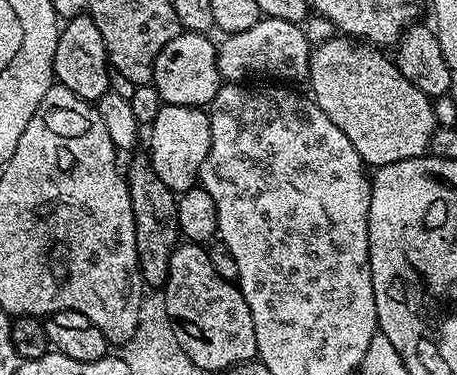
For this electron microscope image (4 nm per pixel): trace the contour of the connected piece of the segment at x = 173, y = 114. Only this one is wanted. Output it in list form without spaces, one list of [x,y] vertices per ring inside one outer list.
[[[161,103],[160,112],[154,118],[154,122],[147,129],[146,144],[148,140],[147,159],[150,161],[154,174],[170,186],[174,193],[185,192],[194,187],[194,182],[199,181],[200,171],[208,157],[210,144],[208,143],[208,113],[204,110],[194,110],[190,106],[174,106],[173,104]]]

